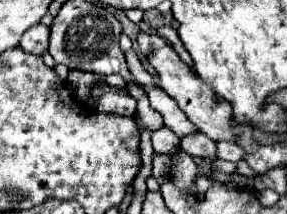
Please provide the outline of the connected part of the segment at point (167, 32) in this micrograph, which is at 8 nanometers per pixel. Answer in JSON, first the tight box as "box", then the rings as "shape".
{"box":[157,26,193,67],"shape":[[[164,26],[157,30],[158,34],[165,38],[173,48],[176,50],[177,54],[180,56],[180,59],[186,63],[188,66],[193,67],[193,60],[185,49],[182,41],[180,40],[177,30],[171,26]]]}

